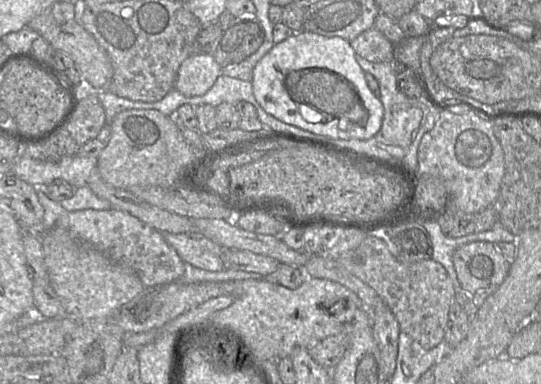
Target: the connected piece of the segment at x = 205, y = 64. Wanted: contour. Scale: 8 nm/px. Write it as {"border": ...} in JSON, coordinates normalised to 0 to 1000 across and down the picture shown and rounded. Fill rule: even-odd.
{"border":[[[362,135],[336,161],[322,232],[340,250],[372,250],[386,237],[410,193],[410,174],[394,143]]]}

